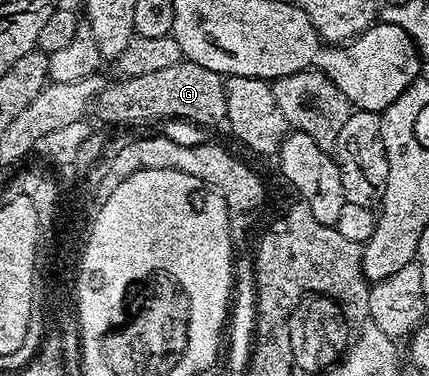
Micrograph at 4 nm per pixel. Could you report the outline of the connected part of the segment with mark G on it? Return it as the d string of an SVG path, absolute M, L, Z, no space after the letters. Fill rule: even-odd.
M181 60L179 64L169 66L163 70L158 70L151 74L138 74L137 76L125 76L117 79L117 84L101 87L99 96L94 101L94 116L100 120L105 120L108 124L144 124L147 120L189 120L192 124L201 124L204 128L216 128L219 124L223 125L228 118L228 105L230 103L228 98L228 89L226 87L225 77L220 76L214 70L206 70L206 66L198 66L193 60Z

